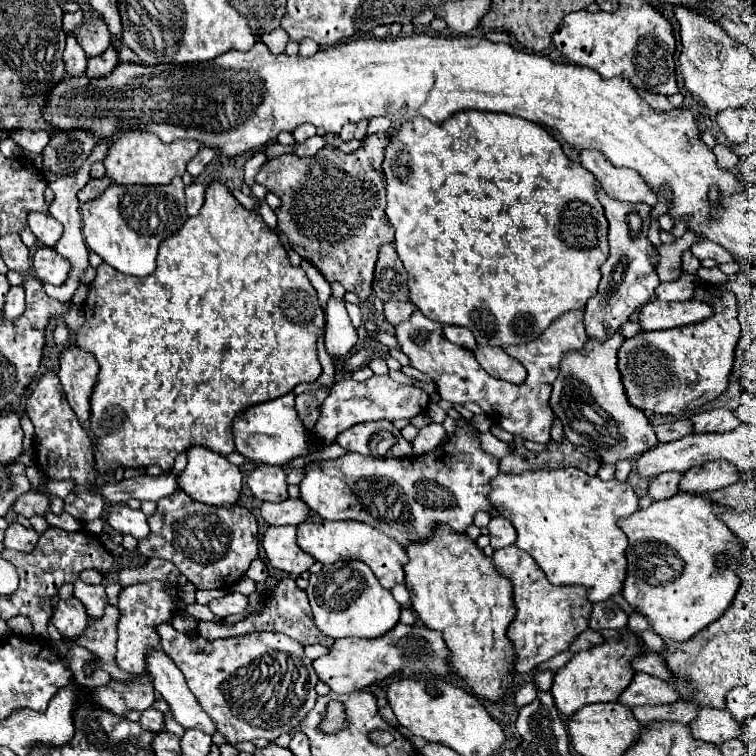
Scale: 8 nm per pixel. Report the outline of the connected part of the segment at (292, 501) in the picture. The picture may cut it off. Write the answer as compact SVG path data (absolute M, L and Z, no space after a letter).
M286 498L282 502L264 502L260 512L262 518L272 526L282 526L282 524L298 526L308 518L310 508L300 498Z

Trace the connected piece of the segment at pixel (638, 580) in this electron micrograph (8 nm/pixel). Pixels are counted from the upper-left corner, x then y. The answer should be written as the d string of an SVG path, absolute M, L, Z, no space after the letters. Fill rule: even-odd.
M680 492L670 500L652 502L646 510L636 510L632 516L620 520L622 532L628 536L628 576L624 582L624 598L628 604L644 614L666 642L684 642L694 636L700 628L718 620L724 610L732 604L738 592L738 568L744 564L744 542L722 522L726 508L722 504L706 500L698 494Z

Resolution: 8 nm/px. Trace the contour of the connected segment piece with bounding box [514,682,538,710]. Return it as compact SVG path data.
M532 682L524 684L524 686L522 686L522 688L516 692L516 698L514 698L514 704L516 704L516 708L520 710L524 704L532 702L532 700L536 698L536 692L538 692L538 688L536 688Z

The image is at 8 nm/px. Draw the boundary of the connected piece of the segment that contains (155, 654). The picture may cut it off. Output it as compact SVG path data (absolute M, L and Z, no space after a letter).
M152 648L146 656L146 670L154 676L154 688L162 694L162 698L170 704L172 716L184 728L198 728L206 734L214 734L214 722L202 712L196 696L190 692L182 672L166 656L162 648Z

